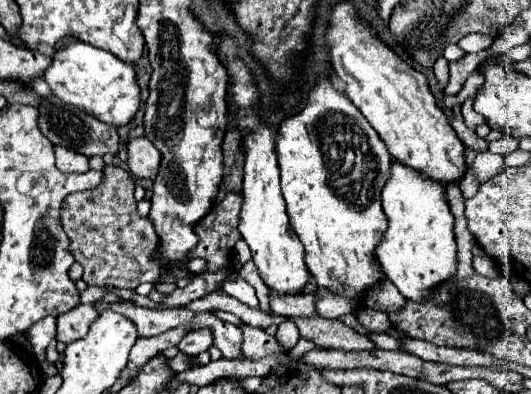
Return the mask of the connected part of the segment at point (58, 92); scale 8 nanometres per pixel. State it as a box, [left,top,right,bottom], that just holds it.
[43,42,139,128]

